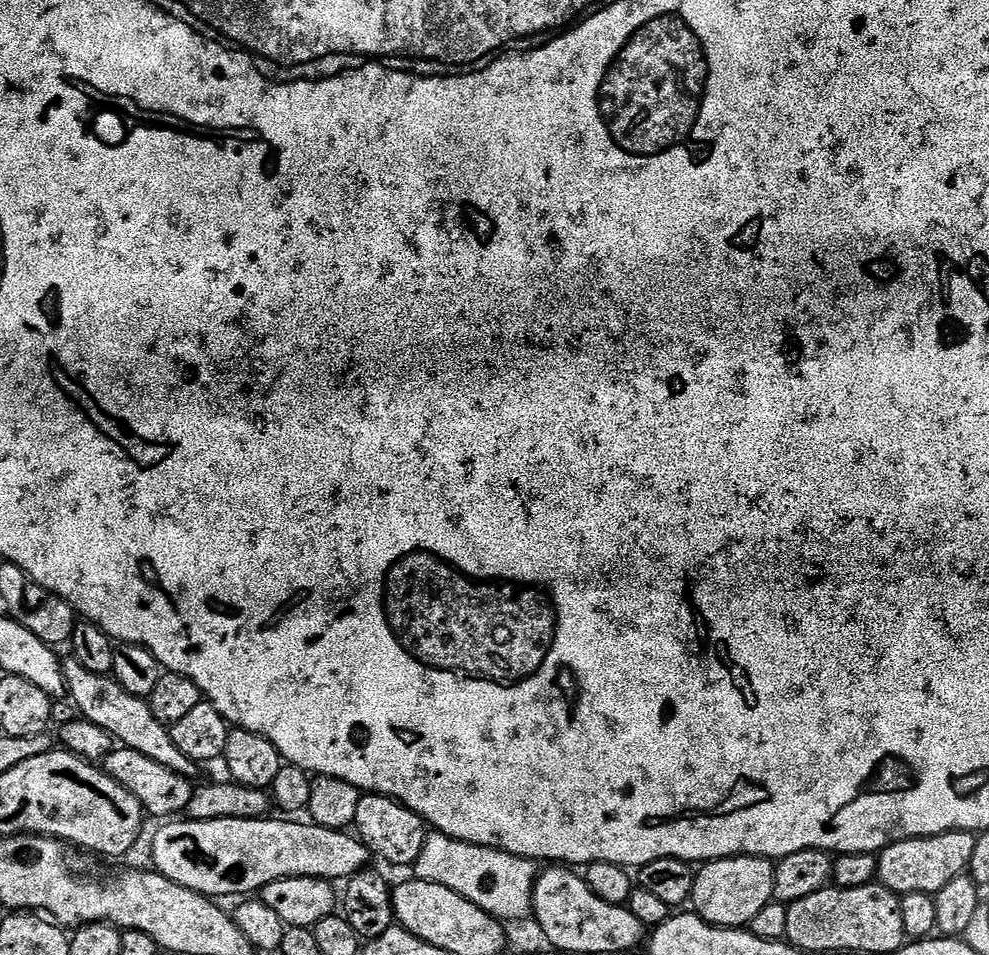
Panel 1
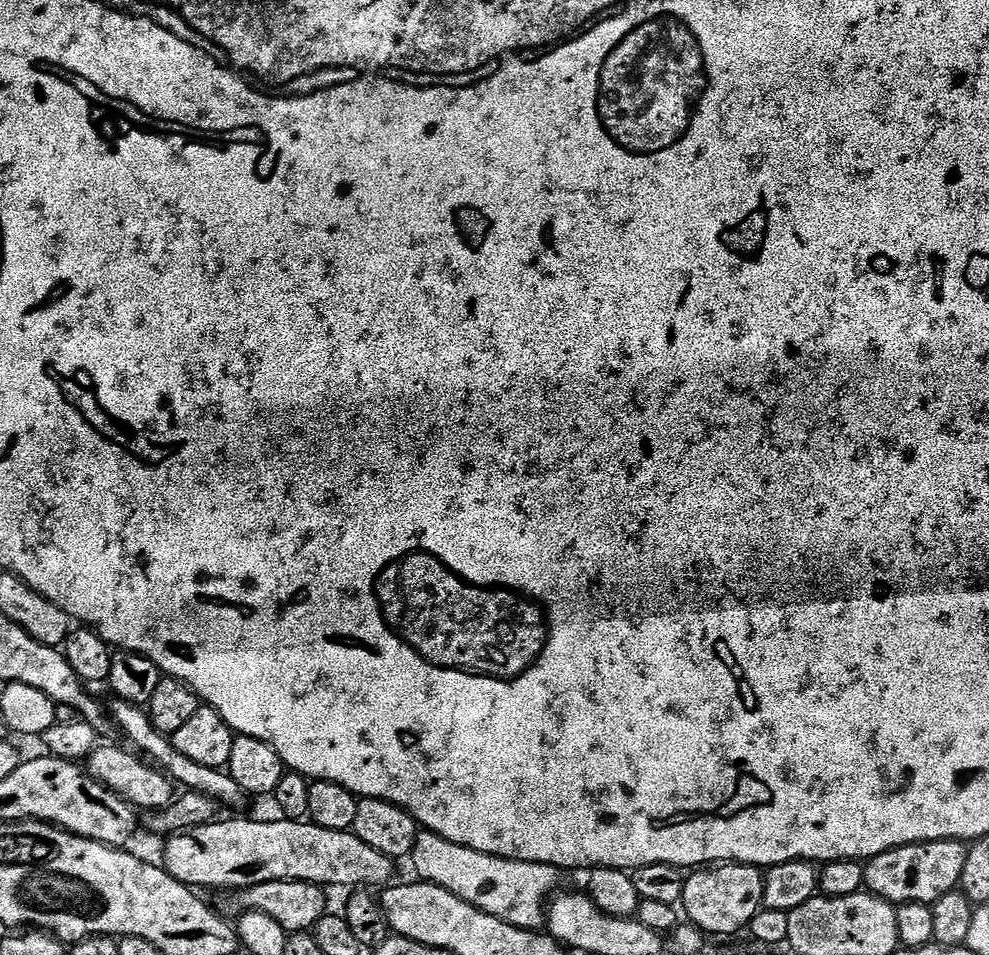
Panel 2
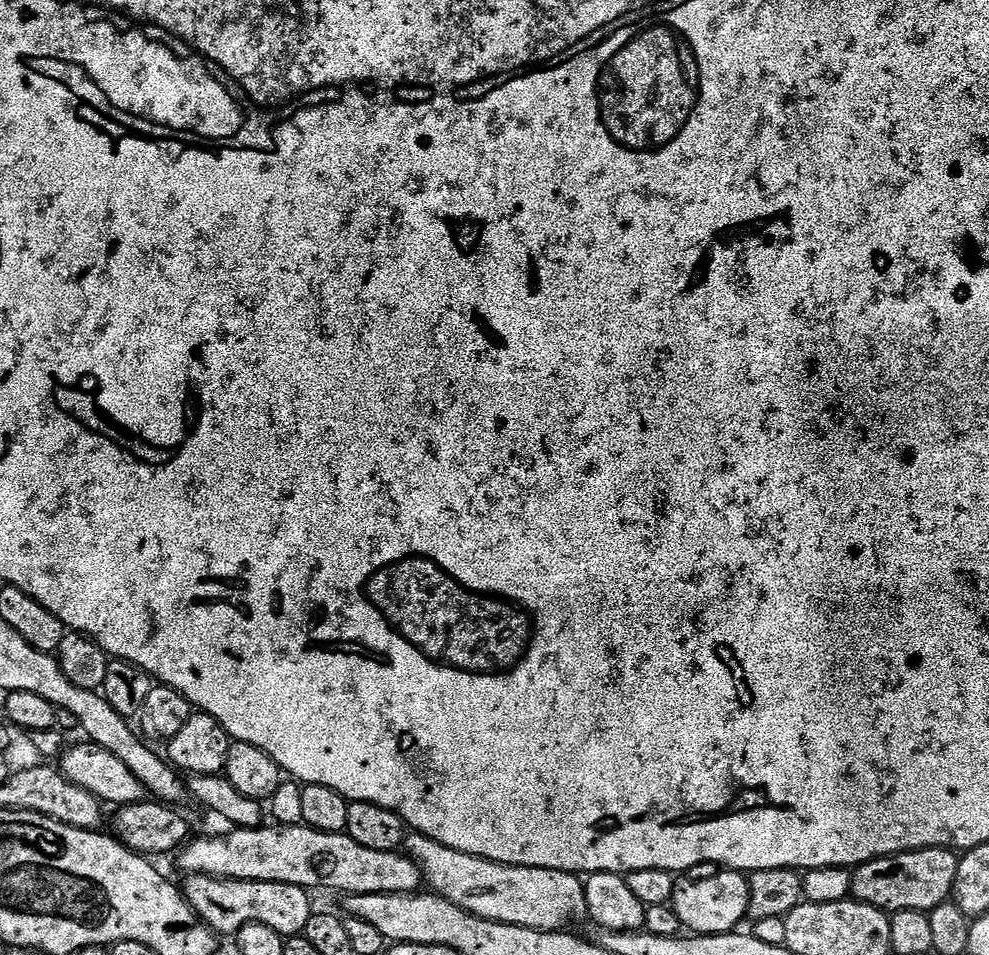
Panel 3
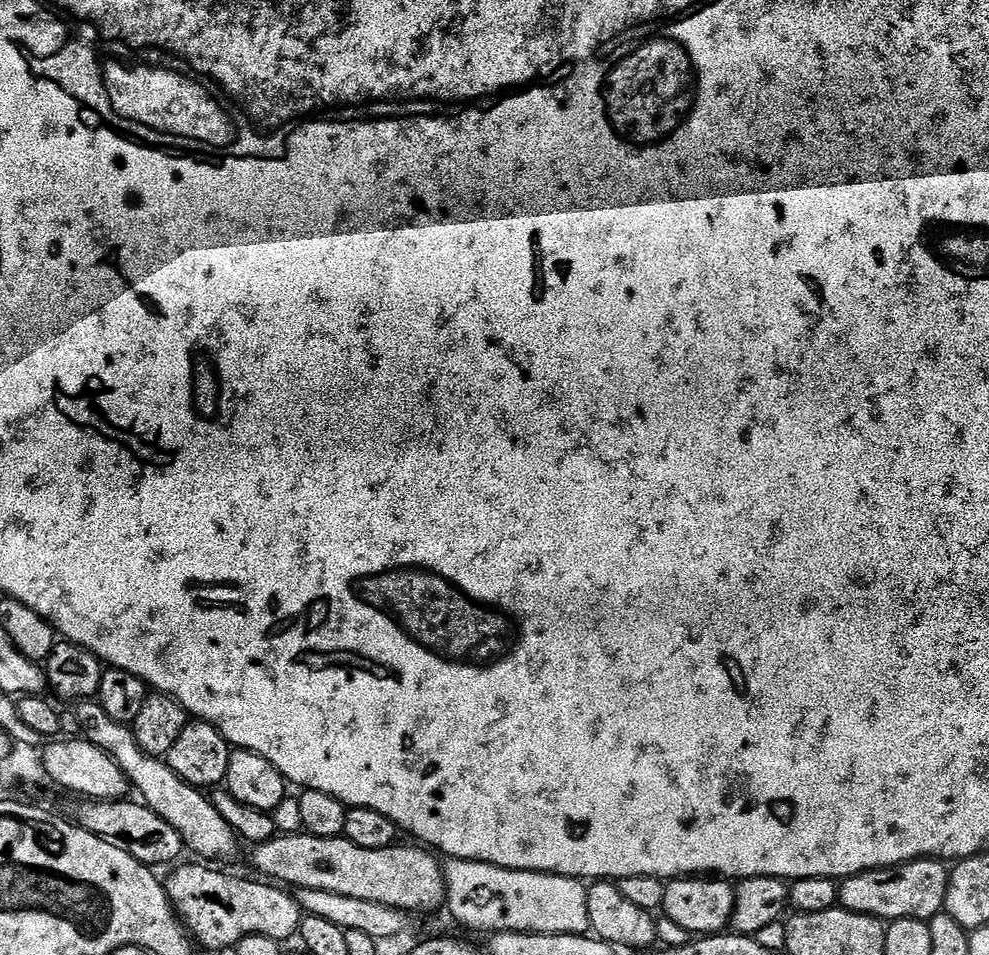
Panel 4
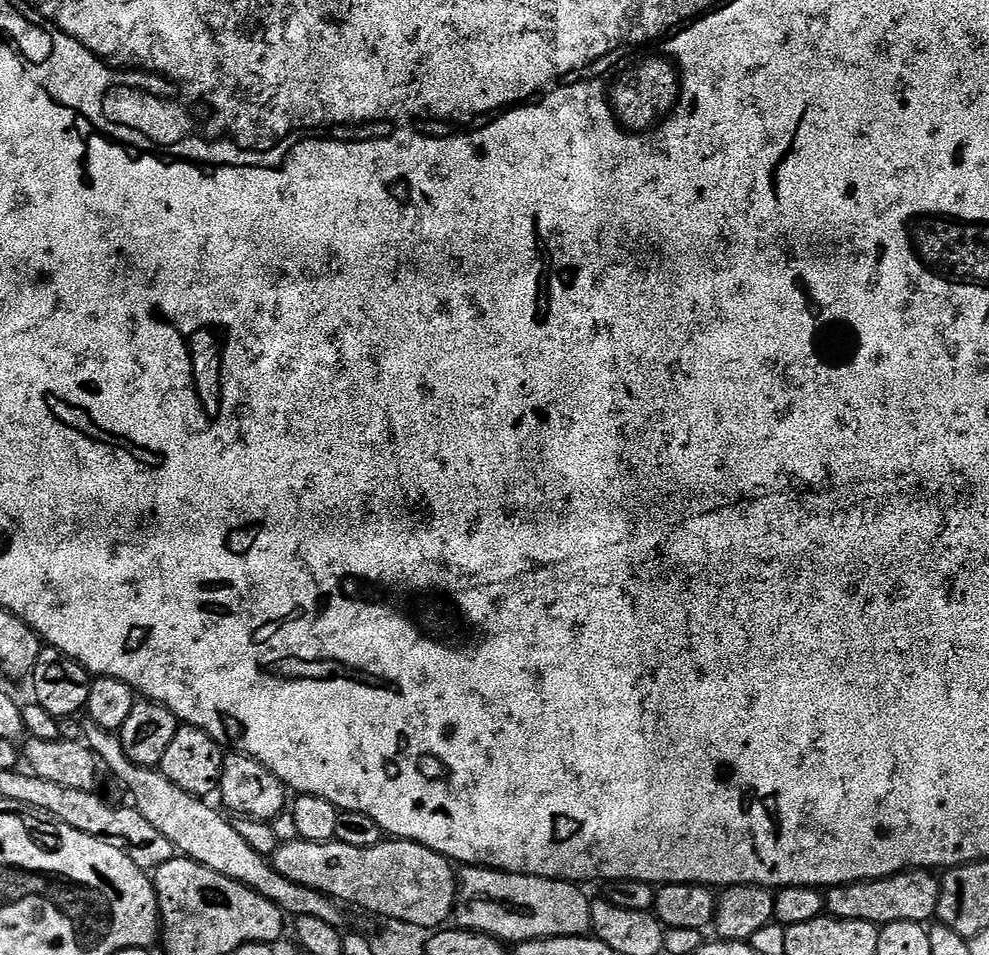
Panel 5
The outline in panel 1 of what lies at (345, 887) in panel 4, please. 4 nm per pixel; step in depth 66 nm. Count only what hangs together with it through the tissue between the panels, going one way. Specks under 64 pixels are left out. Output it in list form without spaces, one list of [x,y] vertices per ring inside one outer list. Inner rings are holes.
[[[180,818],[175,822],[161,823],[164,825],[152,840],[155,871],[170,878],[170,882],[209,898],[244,898],[259,893],[270,882],[282,878],[346,882],[369,867],[367,846],[347,831],[323,828],[311,822],[295,824],[292,818],[272,819],[222,818],[202,822]]]

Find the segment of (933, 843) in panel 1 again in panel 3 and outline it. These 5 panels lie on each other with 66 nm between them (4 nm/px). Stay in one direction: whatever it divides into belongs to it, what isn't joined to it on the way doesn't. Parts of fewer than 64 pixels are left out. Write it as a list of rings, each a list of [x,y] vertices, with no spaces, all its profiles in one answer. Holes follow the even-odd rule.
[[[923,848],[857,864],[851,869],[851,899],[889,914],[906,910],[932,912],[938,906],[949,903],[959,861],[960,856],[951,848]]]

